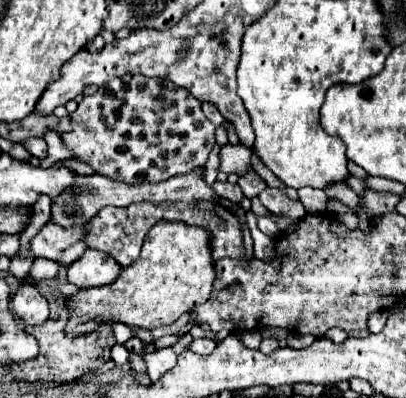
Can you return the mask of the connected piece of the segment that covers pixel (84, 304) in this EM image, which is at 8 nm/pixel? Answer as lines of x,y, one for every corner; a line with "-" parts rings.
158,222
148,232
146,240
148,242
144,242
140,258
132,266
122,268
116,282
100,286
100,288
86,288
86,290
80,290
80,292
68,296
72,302
72,316
70,316
66,332
70,332
70,336
90,332
96,328
98,322
110,324
114,320
124,322
130,328
140,326
140,328
152,330
152,328
176,322
192,306
204,304
210,298
214,280
216,280
216,268
212,262
212,248
210,248
210,242
212,242
210,230
204,230
200,226
188,226
184,222

